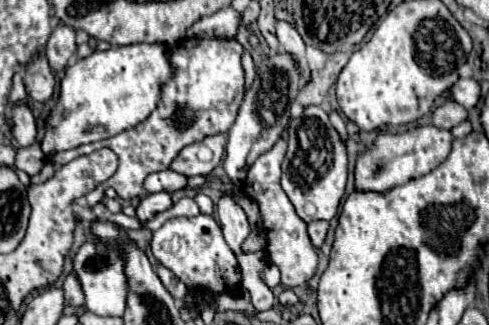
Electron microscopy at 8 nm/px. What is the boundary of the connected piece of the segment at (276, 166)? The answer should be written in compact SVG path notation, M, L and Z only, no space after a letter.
M279 139L277 145L269 153L263 153L251 165L247 179L243 183L243 193L259 205L261 217L263 217L263 229L269 237L267 239L267 257L271 263L275 263L281 269L281 283L291 289L297 285L305 285L315 275L319 255L307 235L307 223L295 213L293 203L289 201L287 193L281 189L279 179L281 179L283 157L285 157L285 139Z

